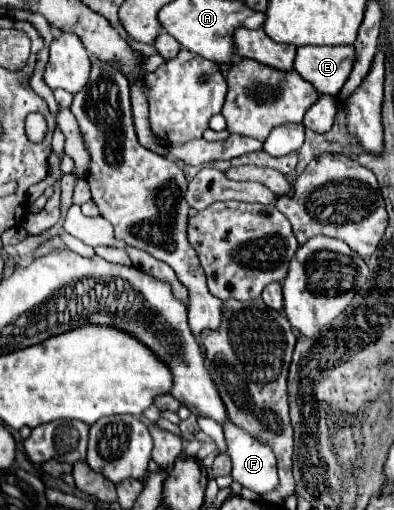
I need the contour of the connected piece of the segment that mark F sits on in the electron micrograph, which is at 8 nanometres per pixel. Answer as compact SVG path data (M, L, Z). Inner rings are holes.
M232 422L224 424L228 456L232 458L232 478L256 494L266 494L278 488L276 458L270 446L260 444Z

